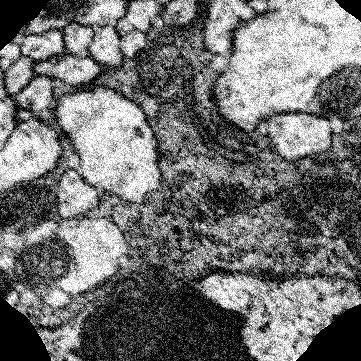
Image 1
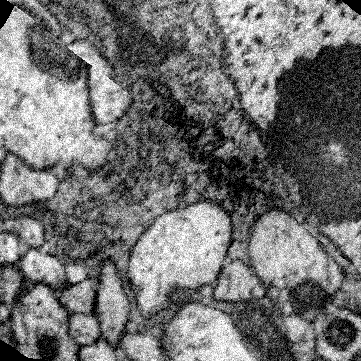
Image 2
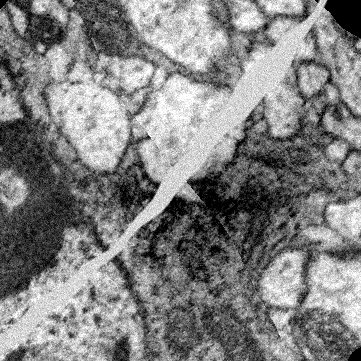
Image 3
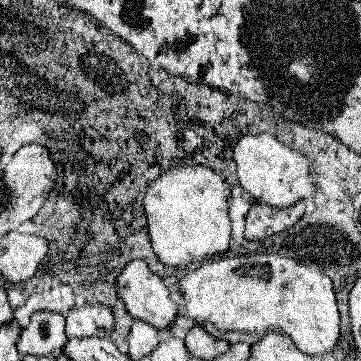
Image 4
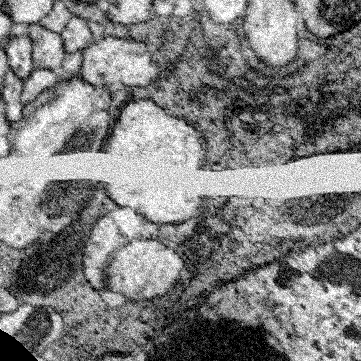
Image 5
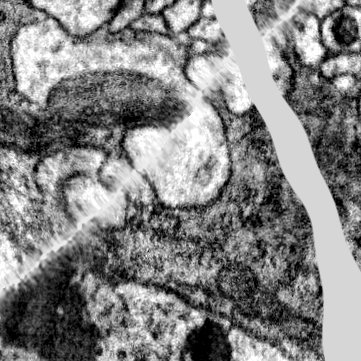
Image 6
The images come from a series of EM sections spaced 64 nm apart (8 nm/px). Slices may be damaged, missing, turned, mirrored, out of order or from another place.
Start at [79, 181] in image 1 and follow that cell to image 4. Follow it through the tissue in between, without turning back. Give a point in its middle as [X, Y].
[261, 220]

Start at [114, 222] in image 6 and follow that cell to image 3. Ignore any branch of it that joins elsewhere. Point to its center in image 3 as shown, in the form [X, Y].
[94, 119]

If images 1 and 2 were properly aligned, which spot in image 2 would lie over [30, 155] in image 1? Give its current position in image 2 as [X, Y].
[210, 342]

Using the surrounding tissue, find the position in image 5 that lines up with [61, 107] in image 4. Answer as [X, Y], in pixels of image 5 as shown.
[310, 118]

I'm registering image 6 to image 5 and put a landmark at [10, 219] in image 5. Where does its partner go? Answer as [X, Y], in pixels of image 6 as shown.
[31, 69]

